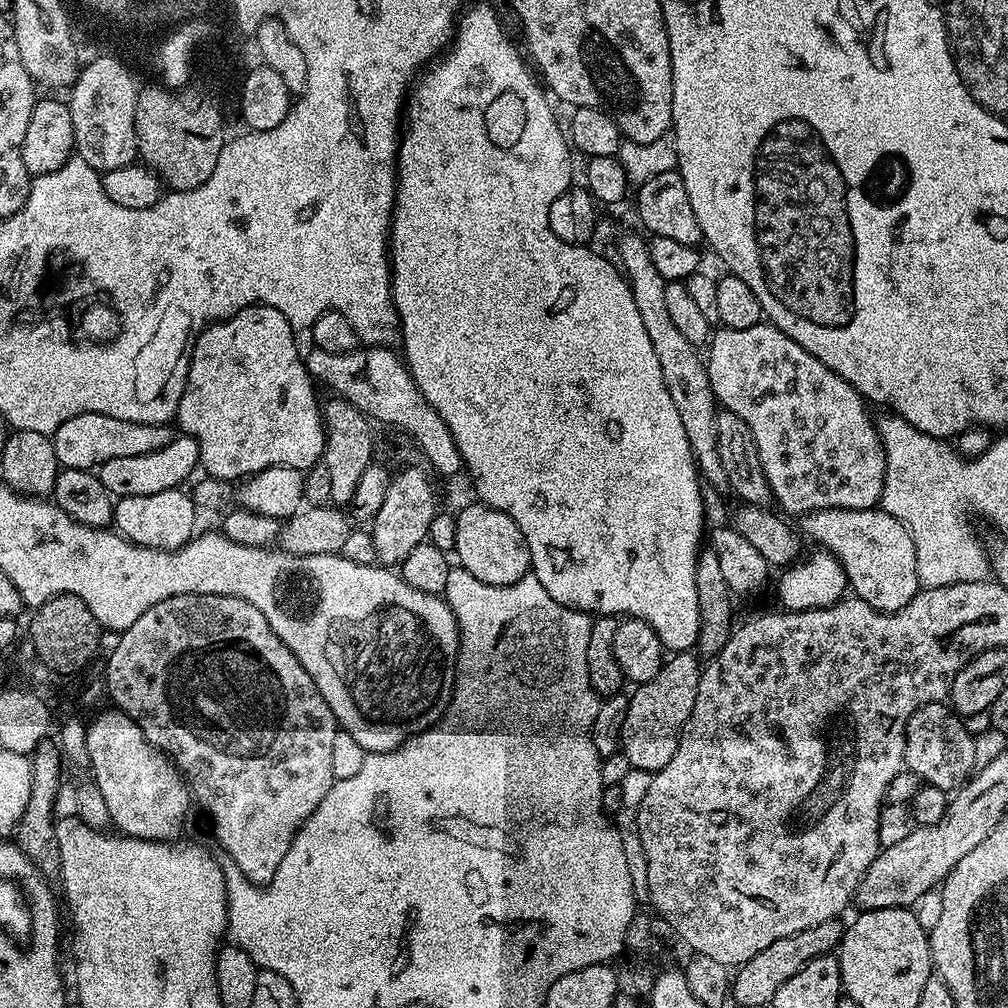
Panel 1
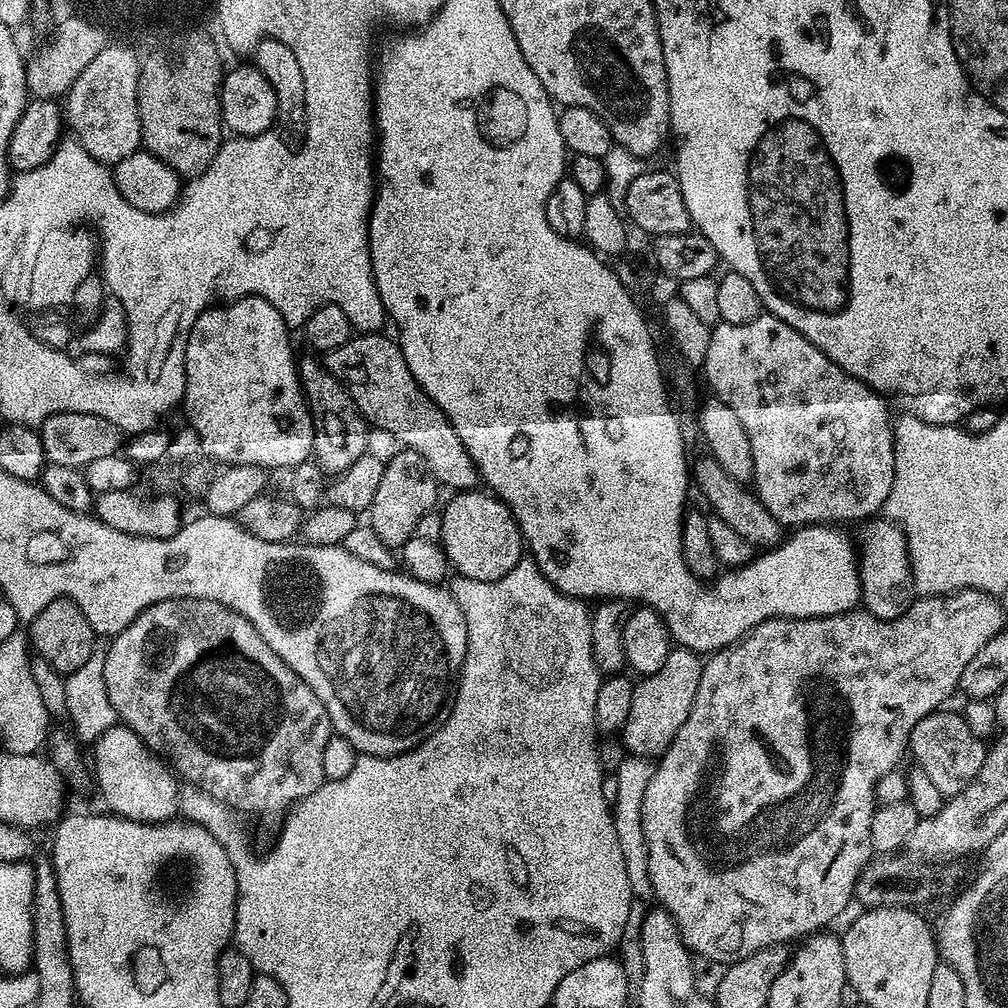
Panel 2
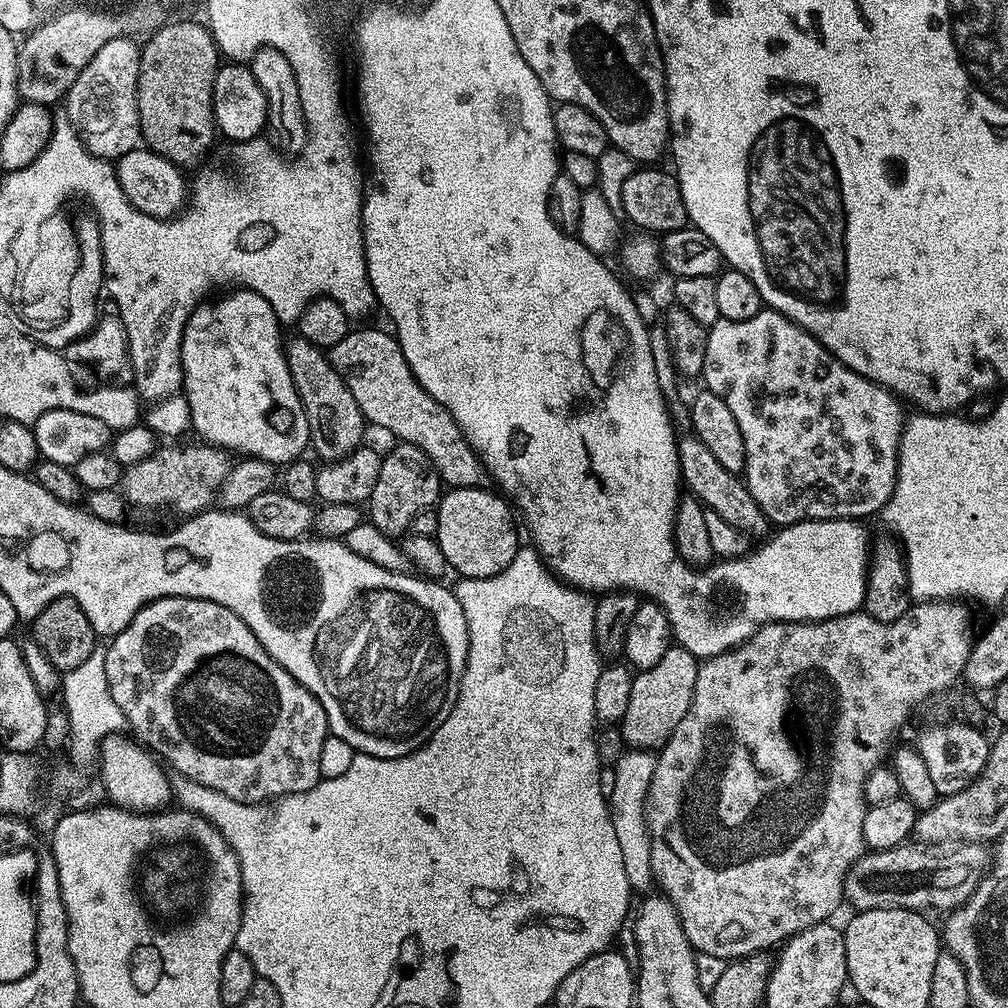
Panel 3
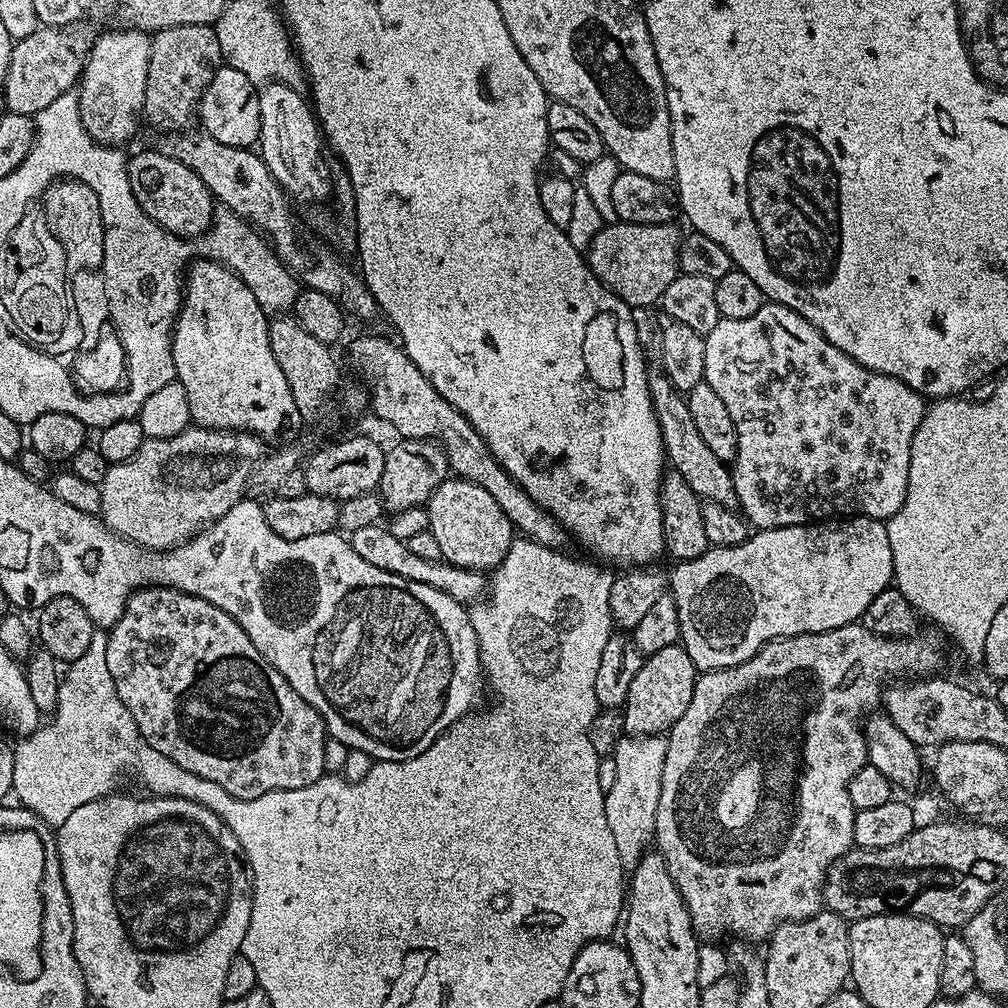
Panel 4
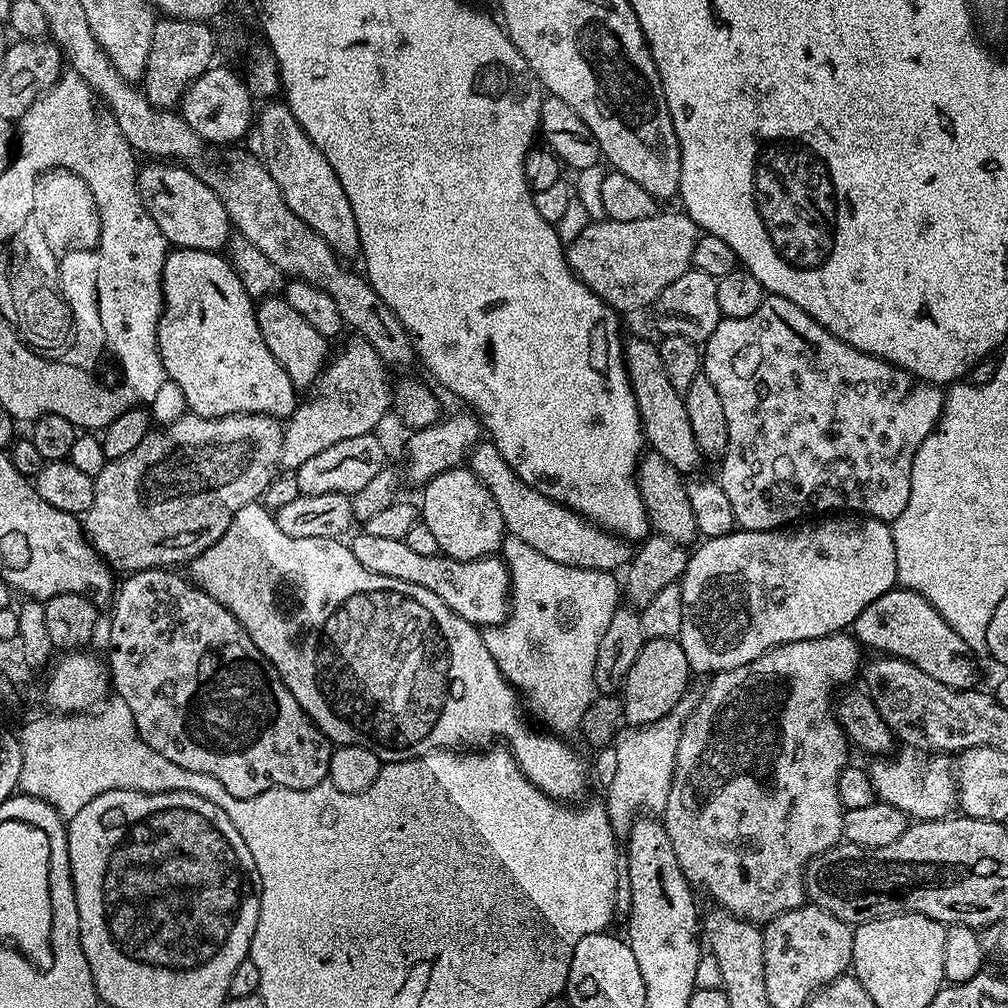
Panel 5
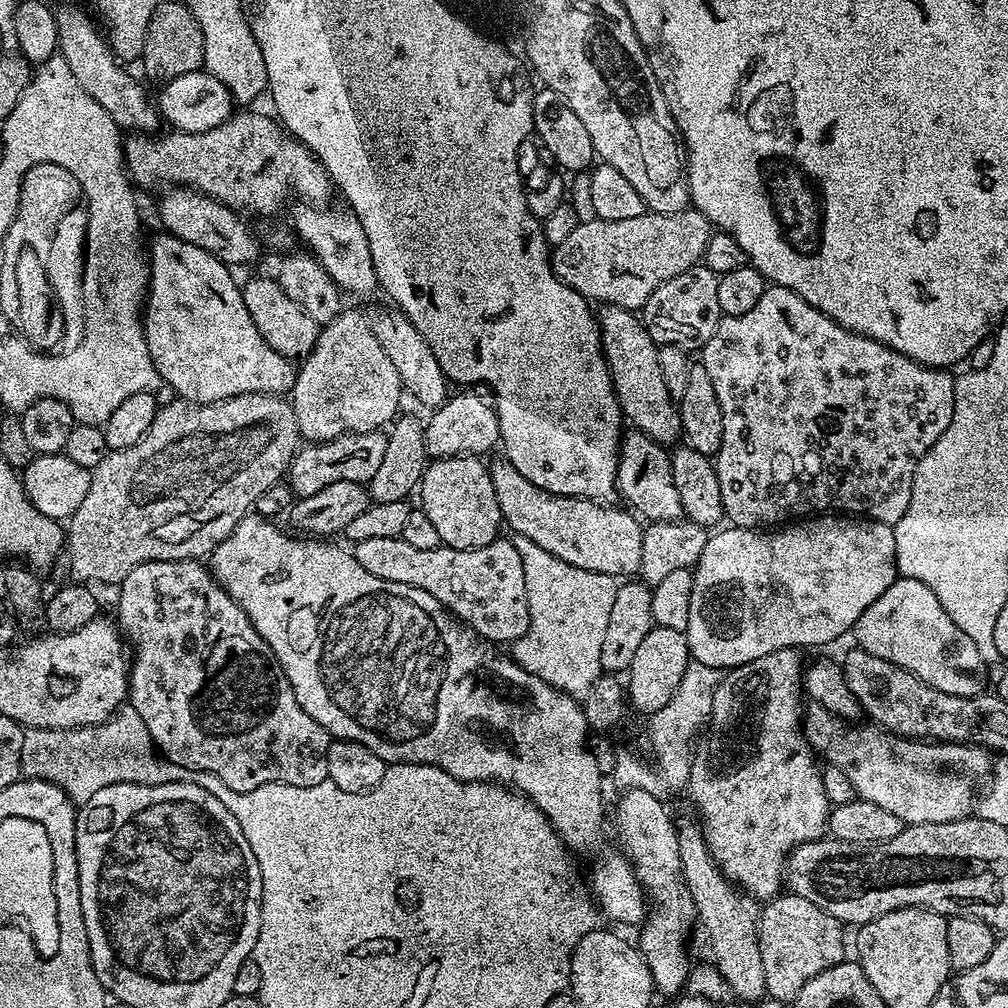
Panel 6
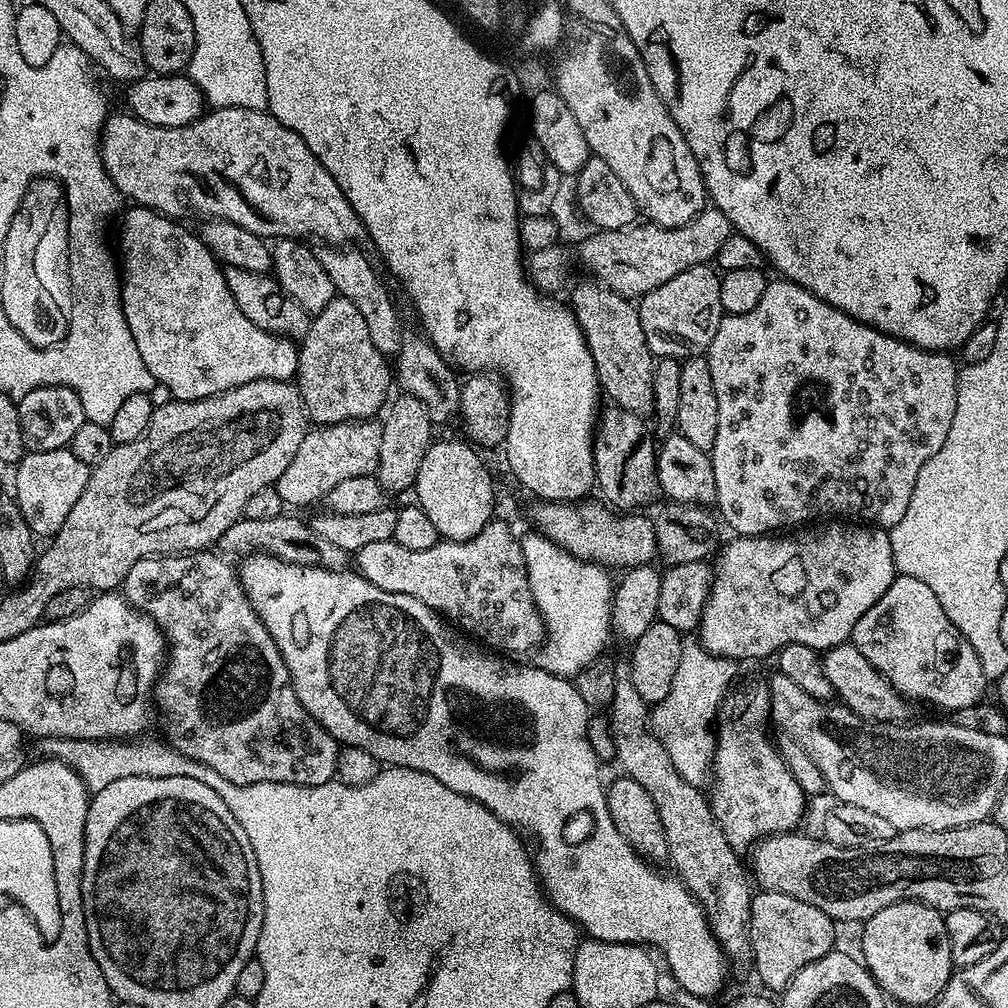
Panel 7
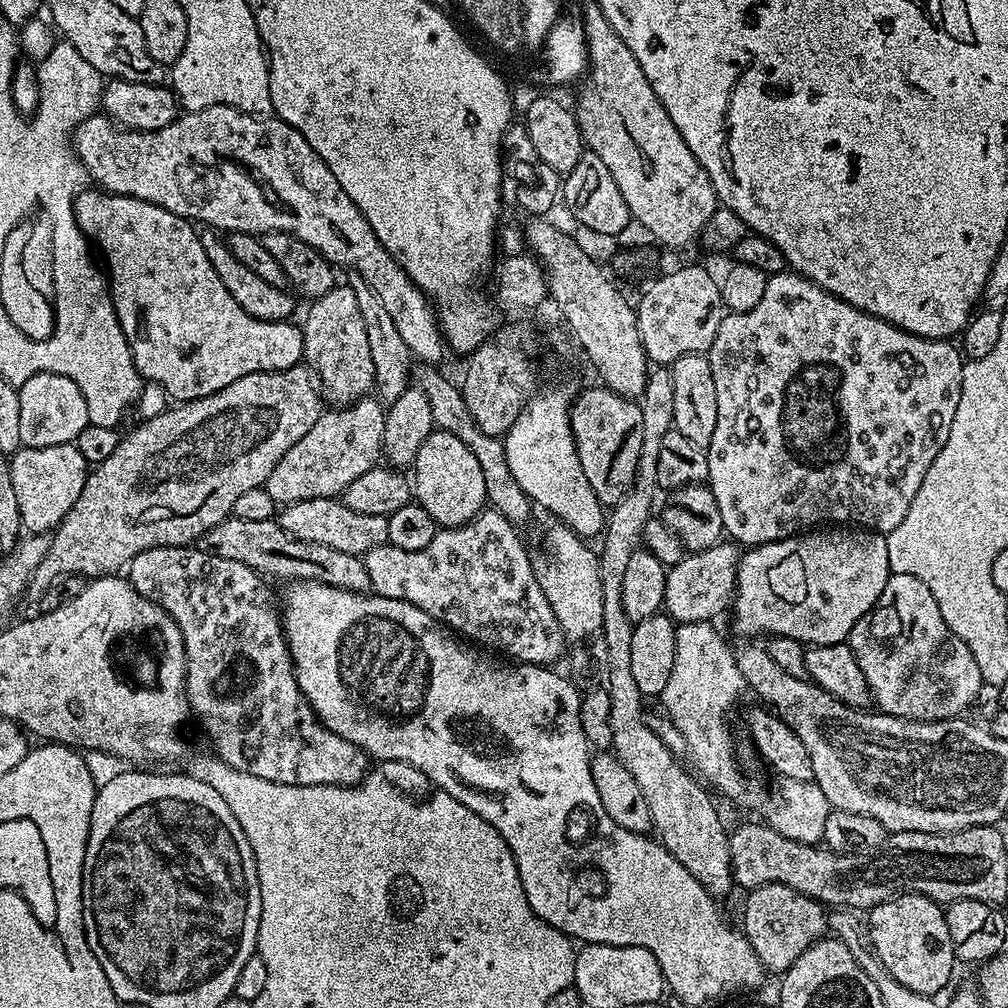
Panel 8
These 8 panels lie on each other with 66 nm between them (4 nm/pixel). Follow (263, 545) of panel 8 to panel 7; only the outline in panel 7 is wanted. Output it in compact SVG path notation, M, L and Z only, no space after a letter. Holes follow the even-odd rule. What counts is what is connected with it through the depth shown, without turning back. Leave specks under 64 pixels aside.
M291 514L269 518L263 522L238 519L234 522L234 526L230 526L230 530L226 530L226 534L222 534L218 548L221 553L227 554L229 557L266 552L269 556L276 556L279 560L285 560L291 564L305 564L315 568L344 570L350 564L349 552L334 546L334 542L326 542L326 538L322 538L305 521L303 524L298 517L291 516Z

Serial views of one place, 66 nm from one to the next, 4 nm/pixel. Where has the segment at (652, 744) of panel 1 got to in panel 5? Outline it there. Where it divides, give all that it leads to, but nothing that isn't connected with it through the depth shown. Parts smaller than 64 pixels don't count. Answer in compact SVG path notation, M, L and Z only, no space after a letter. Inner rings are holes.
M645 639L622 685L625 721L633 728L640 728L643 724L658 722L658 718L666 718L689 691L688 676L692 675L692 668L686 662L686 650L682 650L679 639Z

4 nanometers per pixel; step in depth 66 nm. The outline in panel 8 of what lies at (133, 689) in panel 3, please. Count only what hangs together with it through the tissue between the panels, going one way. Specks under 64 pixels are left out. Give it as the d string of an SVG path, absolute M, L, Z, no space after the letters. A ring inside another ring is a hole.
M162 546L142 550L142 554L135 556L127 565L126 578L138 594L169 612L178 630L182 630L188 659L184 693L188 696L191 715L200 719L200 728L208 735L217 760L234 770L279 784L351 786L364 783L369 775L368 753L331 732L316 717L315 710L298 686L288 641L284 639L282 612L277 597L275 600L271 590L264 585L267 584L265 577L250 566L242 566L242 562L206 554L198 546Z

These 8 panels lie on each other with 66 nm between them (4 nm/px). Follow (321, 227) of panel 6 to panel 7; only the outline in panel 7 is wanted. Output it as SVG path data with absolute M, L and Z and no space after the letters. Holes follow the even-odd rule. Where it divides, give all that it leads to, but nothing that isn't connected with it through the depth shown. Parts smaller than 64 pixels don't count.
M321 243L316 248L316 257L318 262L322 262L326 274L330 274L337 293L354 302L358 310L362 310L362 318L366 318L366 330L370 330L374 346L378 346L383 356L395 357L396 351L400 349L402 333L400 333L400 320L396 317L396 308L392 305L392 296L384 285L385 277L383 275L380 277L376 273L375 266L356 249L356 246L333 246Z

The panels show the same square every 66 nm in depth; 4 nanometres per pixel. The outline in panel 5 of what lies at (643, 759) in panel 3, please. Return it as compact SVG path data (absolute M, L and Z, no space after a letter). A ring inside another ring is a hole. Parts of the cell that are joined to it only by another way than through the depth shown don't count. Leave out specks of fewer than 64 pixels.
M684 695L666 718L658 722L643 724L640 728L624 726L616 733L614 747L618 752L618 767L614 782L606 790L606 807L610 826L617 837L627 837L632 823L641 814L660 814L666 806L668 791L674 778L674 766L678 754L678 738L682 736L682 726L694 707L691 695Z

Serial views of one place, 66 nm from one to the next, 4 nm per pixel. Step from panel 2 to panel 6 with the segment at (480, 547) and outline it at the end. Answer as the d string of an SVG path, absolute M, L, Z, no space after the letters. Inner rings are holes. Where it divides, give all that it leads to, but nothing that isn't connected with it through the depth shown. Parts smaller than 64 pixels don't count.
M441 456L425 467L418 489L419 507L438 530L441 545L454 550L474 550L501 535L502 517L494 494L492 473L479 456Z

